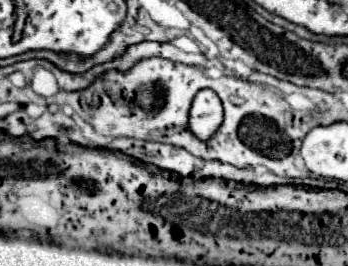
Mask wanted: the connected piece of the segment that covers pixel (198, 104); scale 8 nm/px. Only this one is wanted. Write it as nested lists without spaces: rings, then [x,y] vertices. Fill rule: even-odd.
[[[203,89],[195,95],[189,109],[189,131],[197,139],[211,139],[223,123],[223,103],[211,89]]]

